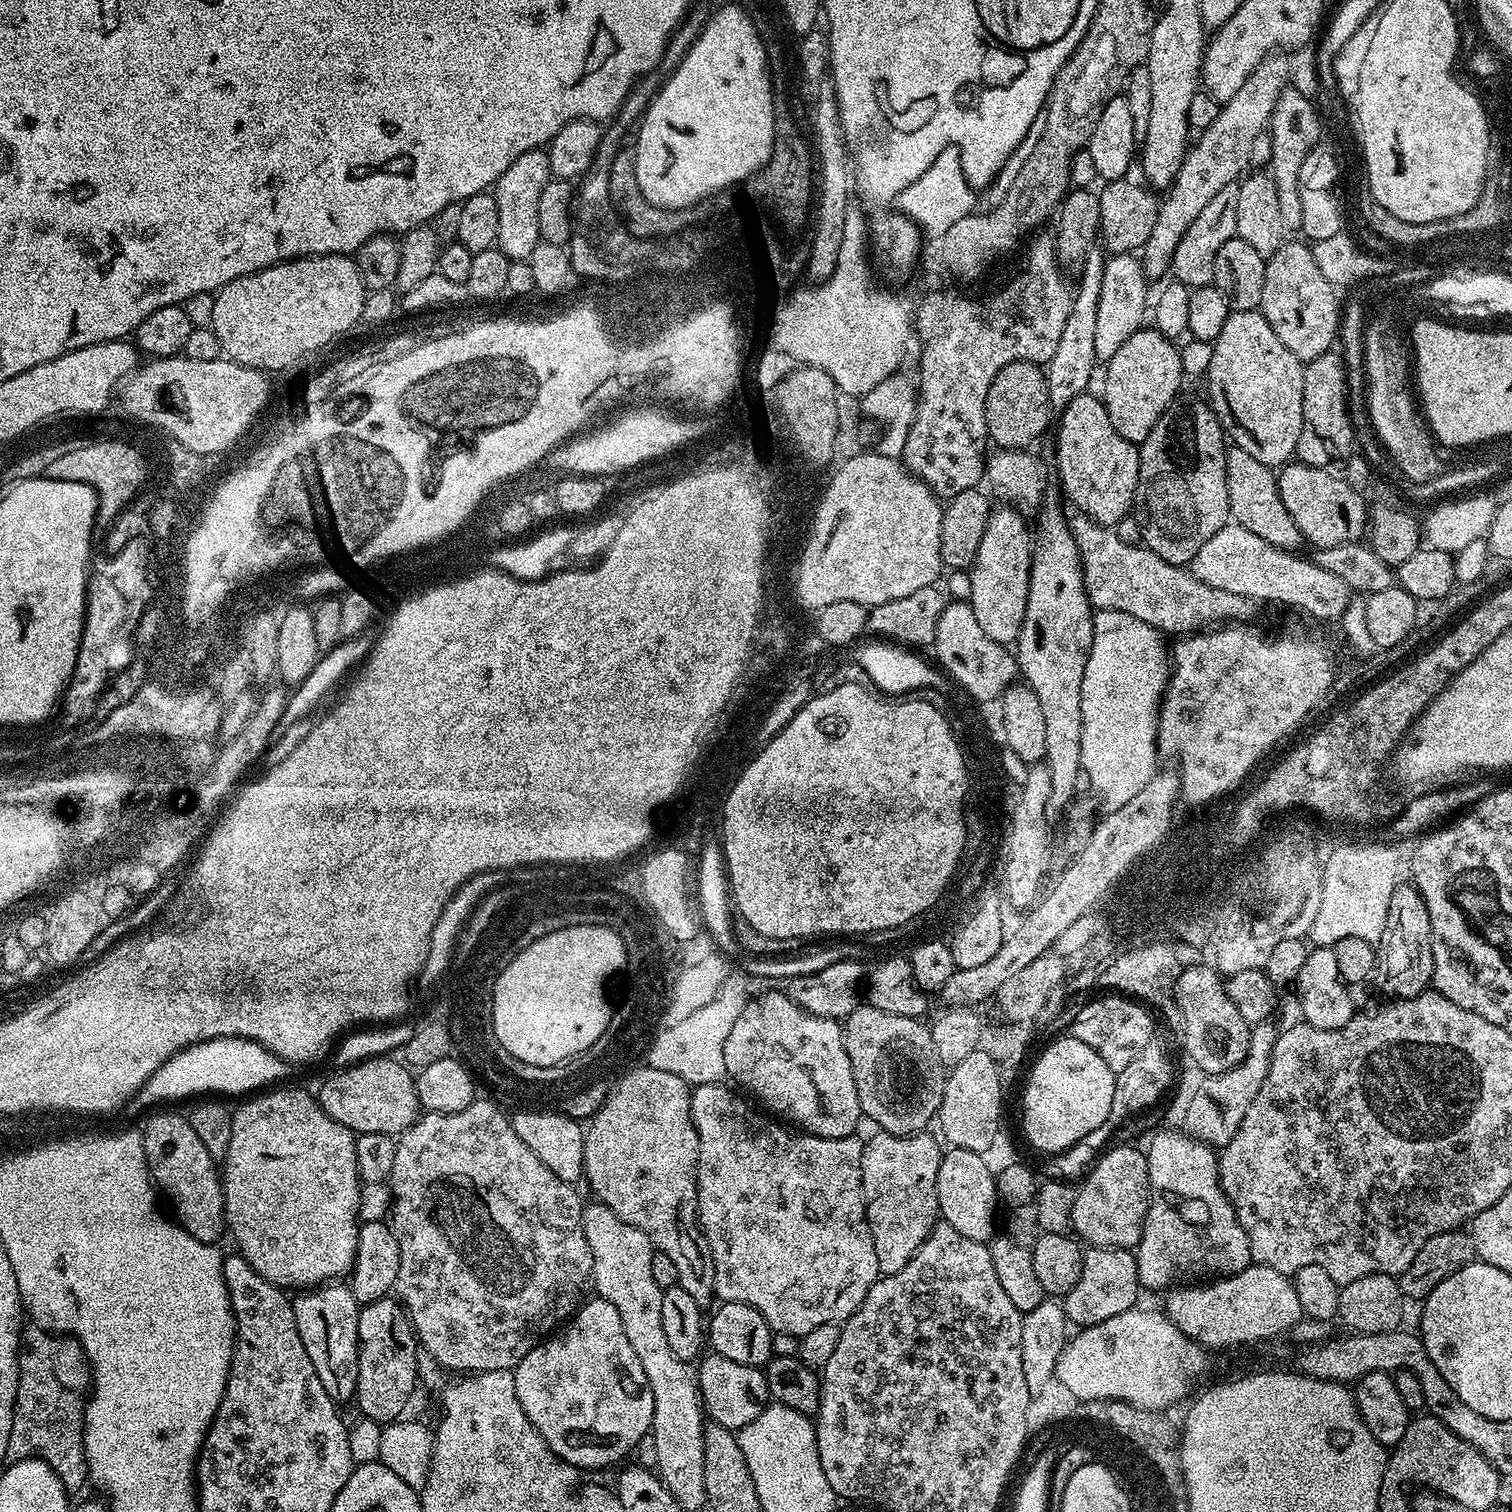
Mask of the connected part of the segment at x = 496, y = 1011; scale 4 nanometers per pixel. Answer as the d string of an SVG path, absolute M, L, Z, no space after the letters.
M576 925L566 929L554 930L553 933L546 934L545 937L538 937L525 949L522 949L516 957L501 970L492 990L492 1026L497 1042L506 1049L514 1059L522 1063L533 1064L538 1067L554 1067L562 1065L572 1057L577 1057L580 1052L592 1047L598 1041L603 1031L606 1030L610 1017L610 1007L604 1001L604 983L611 981L618 966L625 966L627 962L626 950L623 948L623 940L618 932L608 928L606 925Z

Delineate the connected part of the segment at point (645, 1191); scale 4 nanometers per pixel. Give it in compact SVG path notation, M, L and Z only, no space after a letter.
M633 1066L628 1069L611 1088L608 1097L604 1100L604 1105L597 1110L595 1116L587 1121L586 1131L584 1133L584 1175L583 1179L588 1180L588 1184L592 1187L592 1192L599 1203L605 1204L610 1210L614 1210L614 1214L618 1214L618 1218L622 1218L622 1222L626 1222L630 1226L634 1226L638 1230L642 1230L650 1238L653 1249L662 1254L666 1254L666 1258L670 1258L670 1262L674 1262L674 1266L678 1266L677 1285L682 1290L686 1290L686 1294L690 1294L690 1298L694 1298L694 1302L701 1306L707 1306L711 1300L714 1300L716 1291L714 1290L714 1262L712 1256L702 1239L700 1225L698 1223L698 1213L696 1211L696 1163L698 1162L698 1134L694 1130L694 1122L690 1114L690 1098L692 1093L690 1086L682 1078L678 1078L678 1074L670 1074L666 1070L654 1070L647 1066Z

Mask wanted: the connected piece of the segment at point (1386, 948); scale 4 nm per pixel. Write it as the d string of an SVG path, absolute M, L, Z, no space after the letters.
M1397 883L1390 898L1390 910L1386 914L1386 930L1382 930L1380 943L1375 945L1377 984L1388 998L1409 1000L1429 991L1432 982L1432 935L1430 934L1430 914L1426 902L1411 883Z

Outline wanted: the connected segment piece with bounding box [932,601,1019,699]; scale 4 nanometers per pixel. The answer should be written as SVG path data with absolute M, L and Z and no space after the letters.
M951 601L945 605L932 650L944 666L943 671L962 680L980 698L996 699L996 692L1019 673L1015 655L1005 645L994 642L983 633L972 605L967 601Z

